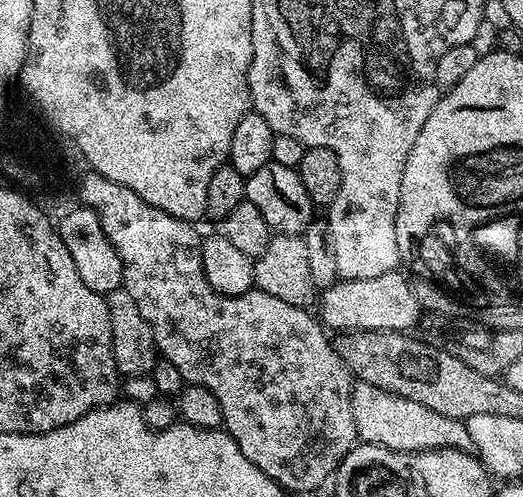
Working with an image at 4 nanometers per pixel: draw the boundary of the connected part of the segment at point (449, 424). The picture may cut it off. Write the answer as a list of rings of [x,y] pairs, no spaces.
[[[359,382],[352,386],[352,409],[354,410],[354,426],[356,435],[365,444],[377,444],[395,452],[429,452],[435,448],[453,448],[463,452],[472,452],[472,439],[468,433],[468,425],[463,420],[445,418],[434,410],[422,406],[422,402],[410,402],[410,398],[402,398],[393,392],[382,390],[378,386],[370,386]]]

